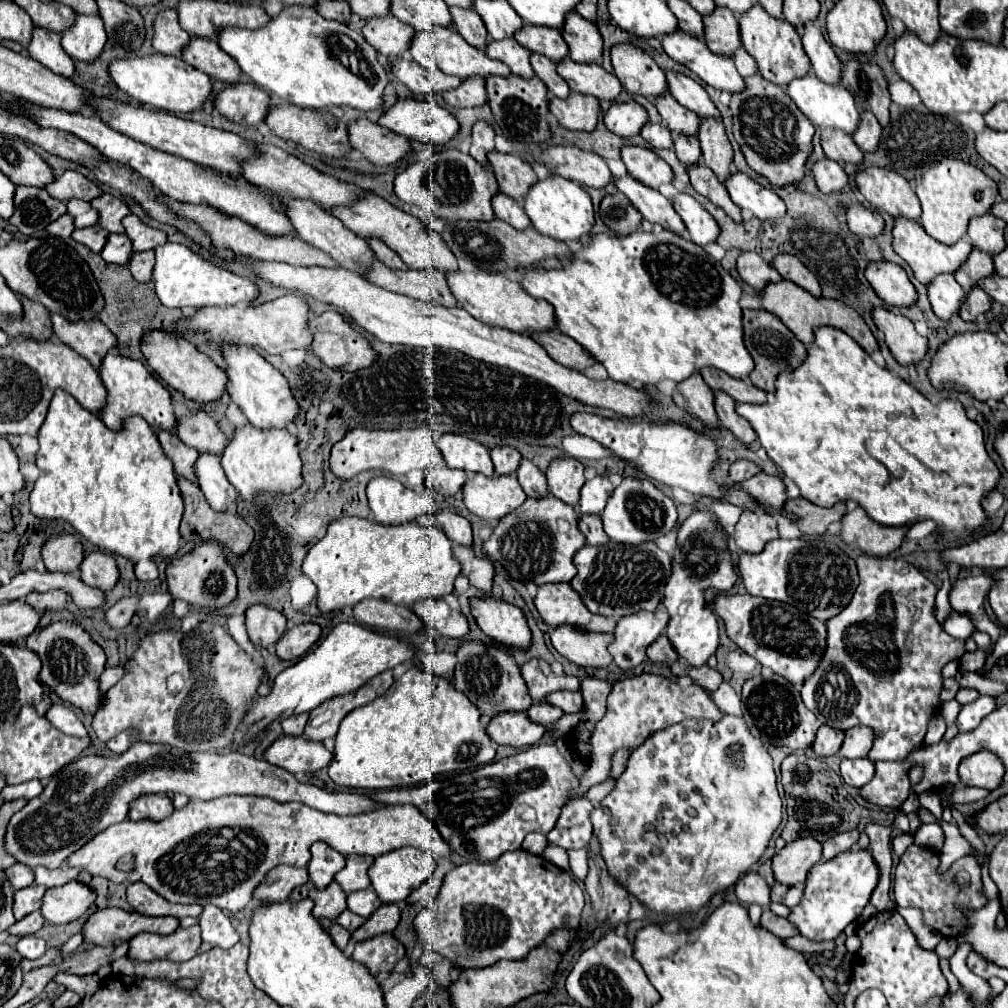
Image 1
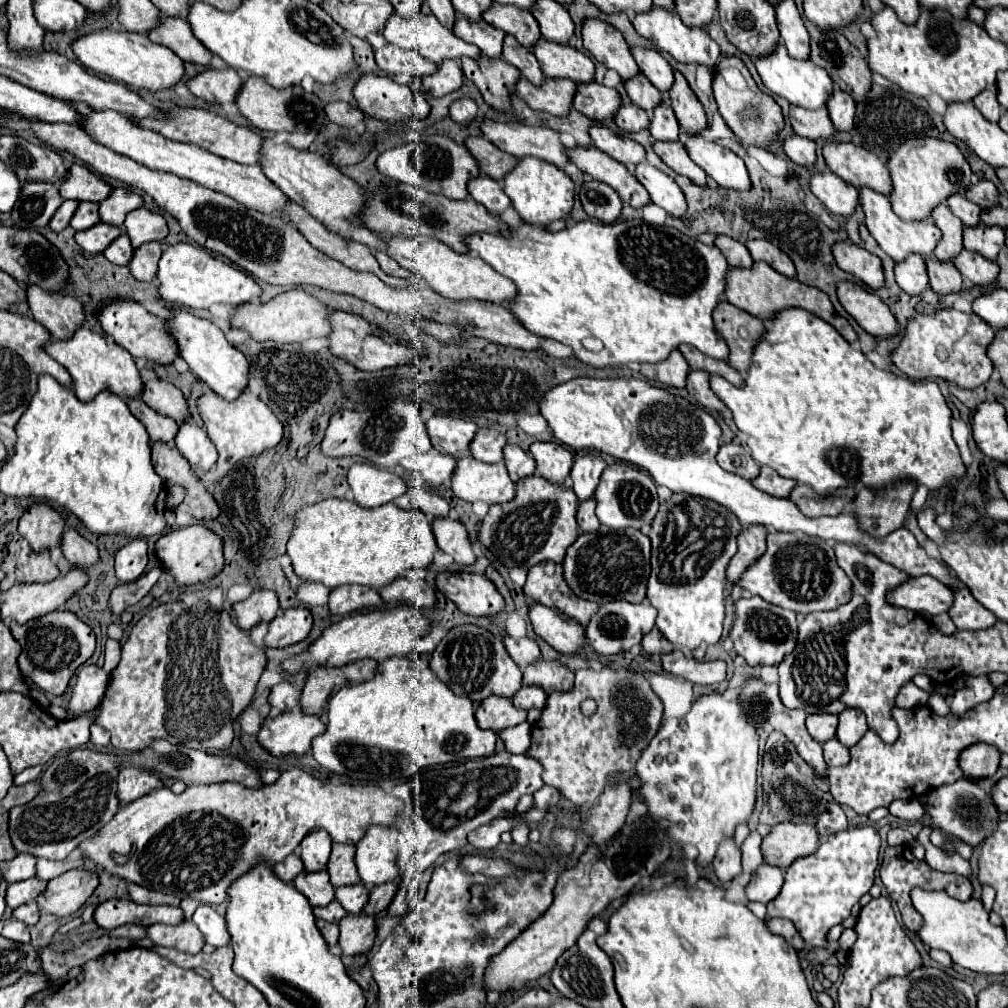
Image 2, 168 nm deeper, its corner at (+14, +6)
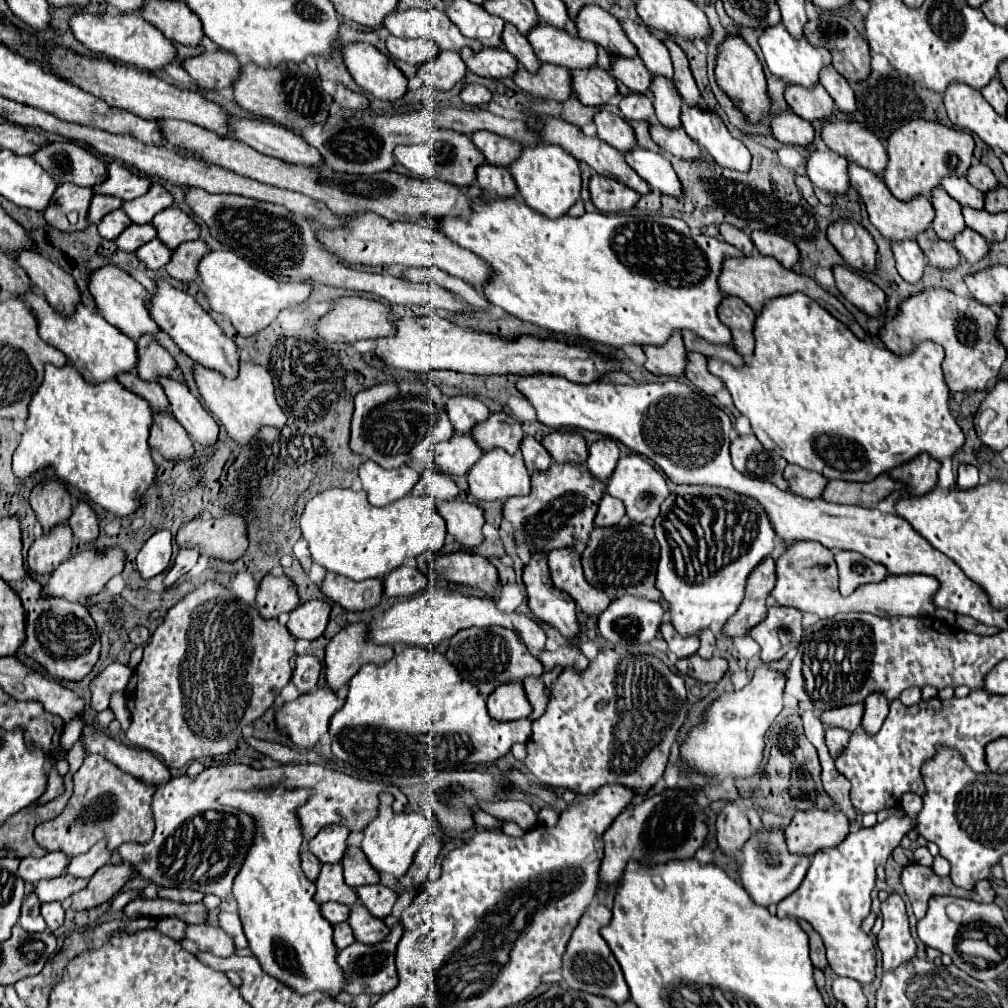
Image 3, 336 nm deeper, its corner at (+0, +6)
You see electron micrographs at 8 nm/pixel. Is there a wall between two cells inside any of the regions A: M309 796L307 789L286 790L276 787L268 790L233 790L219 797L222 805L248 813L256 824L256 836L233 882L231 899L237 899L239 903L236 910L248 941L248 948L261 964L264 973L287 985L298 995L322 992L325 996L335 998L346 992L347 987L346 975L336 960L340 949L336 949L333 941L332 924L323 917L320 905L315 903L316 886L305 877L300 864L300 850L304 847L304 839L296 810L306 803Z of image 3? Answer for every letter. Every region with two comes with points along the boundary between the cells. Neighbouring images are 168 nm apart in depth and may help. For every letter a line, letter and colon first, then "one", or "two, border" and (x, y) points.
A: one

